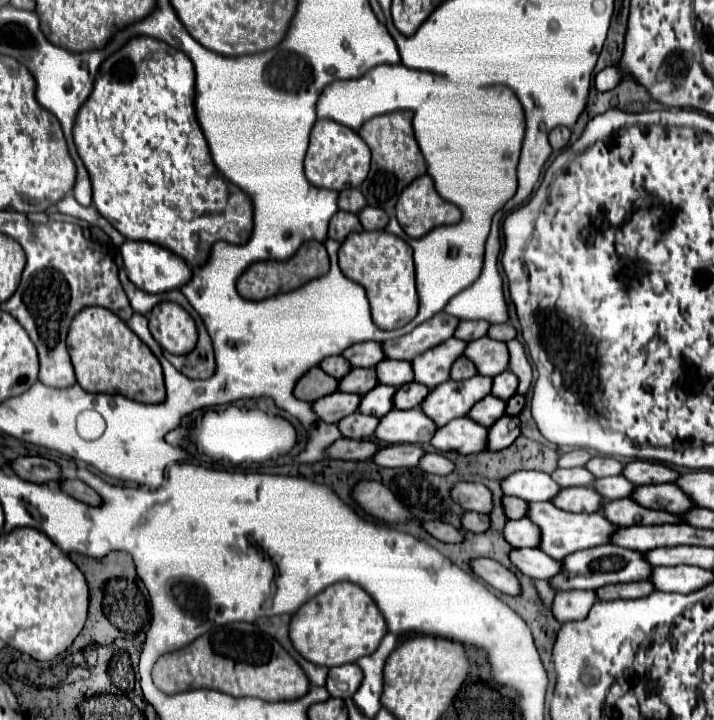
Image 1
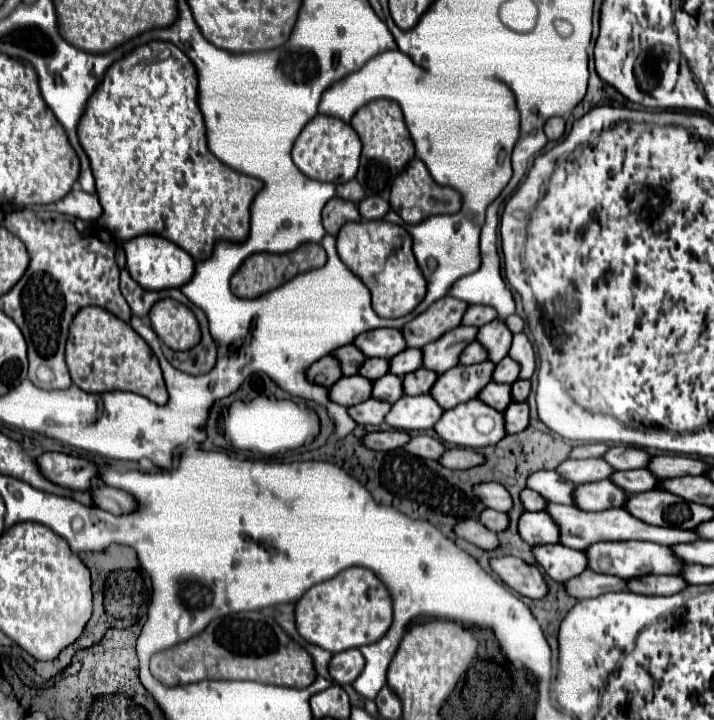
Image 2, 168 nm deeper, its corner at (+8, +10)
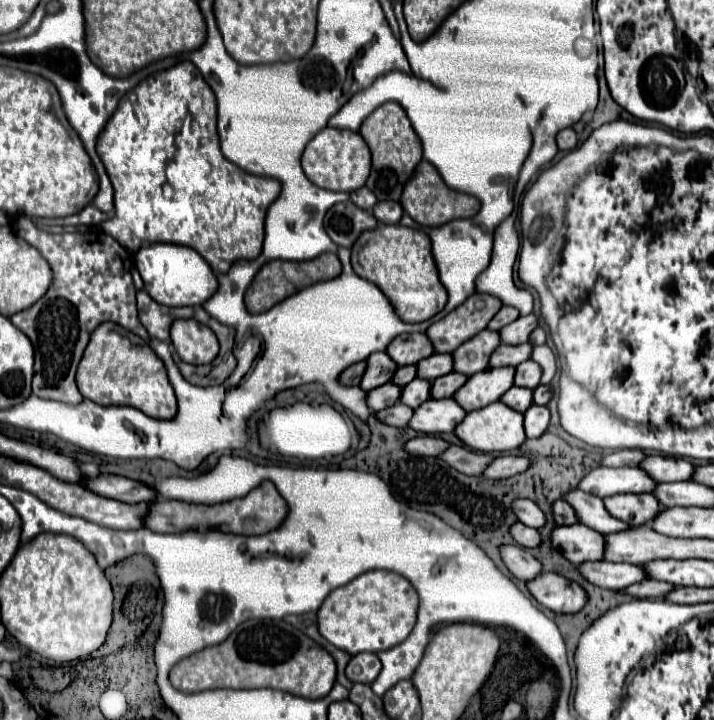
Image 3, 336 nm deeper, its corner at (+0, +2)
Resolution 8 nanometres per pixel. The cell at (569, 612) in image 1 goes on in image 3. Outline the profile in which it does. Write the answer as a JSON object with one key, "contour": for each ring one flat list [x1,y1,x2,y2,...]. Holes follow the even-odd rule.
{"contour":[[645,579,637,585,629,585,629,589,621,589,621,593,627,593,631,597,639,597,639,599,657,599,657,597,663,597,663,593,667,593,669,589,673,589,671,583,663,583,663,581,651,581,651,579]]}

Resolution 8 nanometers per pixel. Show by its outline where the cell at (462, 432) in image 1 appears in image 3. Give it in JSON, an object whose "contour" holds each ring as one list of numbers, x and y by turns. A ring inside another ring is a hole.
{"contour":[[495,401,483,409,471,411,467,413,465,421,461,421,461,425,457,425,455,435,469,447,481,453,503,453,503,451,513,451,517,449,527,437,523,431,523,415,509,409,505,403]]}

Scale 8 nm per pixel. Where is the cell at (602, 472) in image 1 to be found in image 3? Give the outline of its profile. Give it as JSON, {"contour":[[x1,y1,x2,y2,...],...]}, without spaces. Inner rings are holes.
{"contour":[[647,455,641,461,639,469,645,469,655,481,689,481,693,475,693,465,679,457,663,457,663,455]]}

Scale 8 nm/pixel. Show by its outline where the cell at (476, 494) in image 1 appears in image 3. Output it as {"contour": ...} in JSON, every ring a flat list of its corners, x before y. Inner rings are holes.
{"contour":[[517,499,517,501,513,501,511,509,517,515,517,519,529,527,539,529,545,525,545,515,541,513,541,509,531,499]]}

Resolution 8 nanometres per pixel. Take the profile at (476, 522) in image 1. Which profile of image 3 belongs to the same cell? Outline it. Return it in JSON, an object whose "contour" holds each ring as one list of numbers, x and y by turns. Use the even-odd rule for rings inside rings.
{"contour":[[519,521,511,525,509,533,511,533,511,537,513,537,521,547,537,547,539,541,541,541,537,529,531,529,531,527,527,527,527,525,519,523]]}

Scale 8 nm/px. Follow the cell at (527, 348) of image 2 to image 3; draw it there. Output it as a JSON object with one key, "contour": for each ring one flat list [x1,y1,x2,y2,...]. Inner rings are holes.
{"contour":[[537,345,537,347,533,347,531,359,533,359,533,361,537,361,537,363,541,365,541,369,543,369,541,383,549,385,549,383,551,383,551,379,553,379,553,375,555,375,555,371,557,371,553,351,551,351,547,345]]}

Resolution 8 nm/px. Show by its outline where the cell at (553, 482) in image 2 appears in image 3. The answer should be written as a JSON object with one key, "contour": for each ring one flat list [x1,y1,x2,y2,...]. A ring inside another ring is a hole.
{"contour":[[569,489,569,493,565,493,563,499,567,499,573,505,573,509,577,509,577,519,581,523,589,525,591,529,597,529,599,533,613,533,629,527,627,523,611,517,605,511,603,501,599,497,589,495,581,489]]}

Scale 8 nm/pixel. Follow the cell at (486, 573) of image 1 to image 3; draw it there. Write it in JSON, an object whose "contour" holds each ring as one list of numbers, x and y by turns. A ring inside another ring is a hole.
{"contour":[[543,571,541,577,535,577,525,585,541,605,555,613,577,613,587,603,585,591,557,573]]}

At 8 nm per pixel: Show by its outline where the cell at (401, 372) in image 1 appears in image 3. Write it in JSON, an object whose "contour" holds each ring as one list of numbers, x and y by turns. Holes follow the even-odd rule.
{"contour":[[433,353,431,357,425,357,417,363,417,377,425,379,425,381,433,381,445,373,449,373,453,369,453,359,449,353]]}

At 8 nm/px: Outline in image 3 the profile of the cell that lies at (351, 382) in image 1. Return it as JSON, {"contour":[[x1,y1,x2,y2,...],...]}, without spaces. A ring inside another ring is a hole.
{"contour":[[407,365,407,367,399,367,397,369,397,373,393,375,393,383,395,385,407,385,409,381,413,381,415,379,415,371,417,371,417,367,415,365]]}

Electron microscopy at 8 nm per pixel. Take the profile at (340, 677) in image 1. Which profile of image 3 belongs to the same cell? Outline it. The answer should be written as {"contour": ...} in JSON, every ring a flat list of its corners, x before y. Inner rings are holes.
{"contour":[[359,653,347,663,345,675,353,683,373,683,381,671,381,661,375,653]]}

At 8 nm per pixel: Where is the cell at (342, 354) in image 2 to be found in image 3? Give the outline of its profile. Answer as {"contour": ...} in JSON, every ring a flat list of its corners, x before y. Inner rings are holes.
{"contour":[[373,353,365,361,367,361,367,367,365,367,365,373,363,373,361,385,359,385,363,391,375,389,375,387,387,383,397,369,397,365,389,359,387,353]]}

